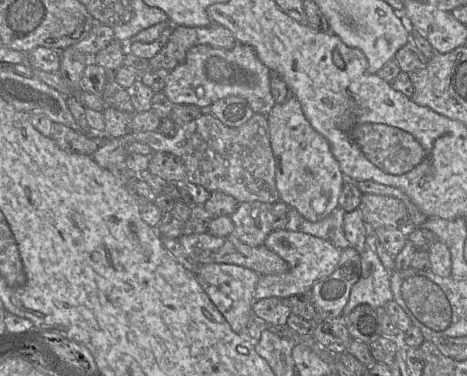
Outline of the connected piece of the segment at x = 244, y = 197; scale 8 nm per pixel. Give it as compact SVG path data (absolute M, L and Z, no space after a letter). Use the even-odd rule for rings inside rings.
M212 113L201 114L178 127L173 137L166 137L158 130L134 132L118 138L107 138L93 154L93 159L102 168L120 171L126 160L126 146L142 142L154 152L168 152L179 157L187 171L187 181L200 185L210 193L221 191L234 197L239 203L264 202L274 204L280 200L276 187L276 163L270 143L269 124L266 115L255 114L237 128L224 125Z

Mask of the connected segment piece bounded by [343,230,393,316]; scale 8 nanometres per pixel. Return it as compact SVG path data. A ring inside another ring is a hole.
M368 230L366 243L361 255L361 276L353 285L343 315L349 315L357 306L368 304L374 309L384 307L392 301L390 272L385 269L378 254L378 238L375 231Z

